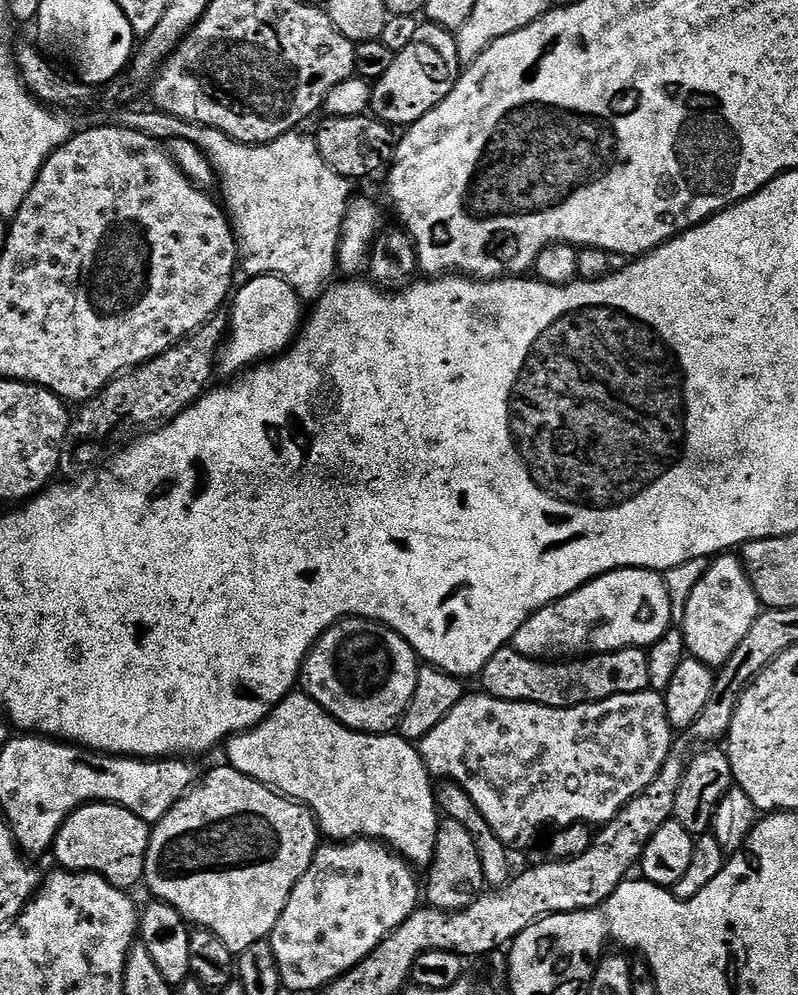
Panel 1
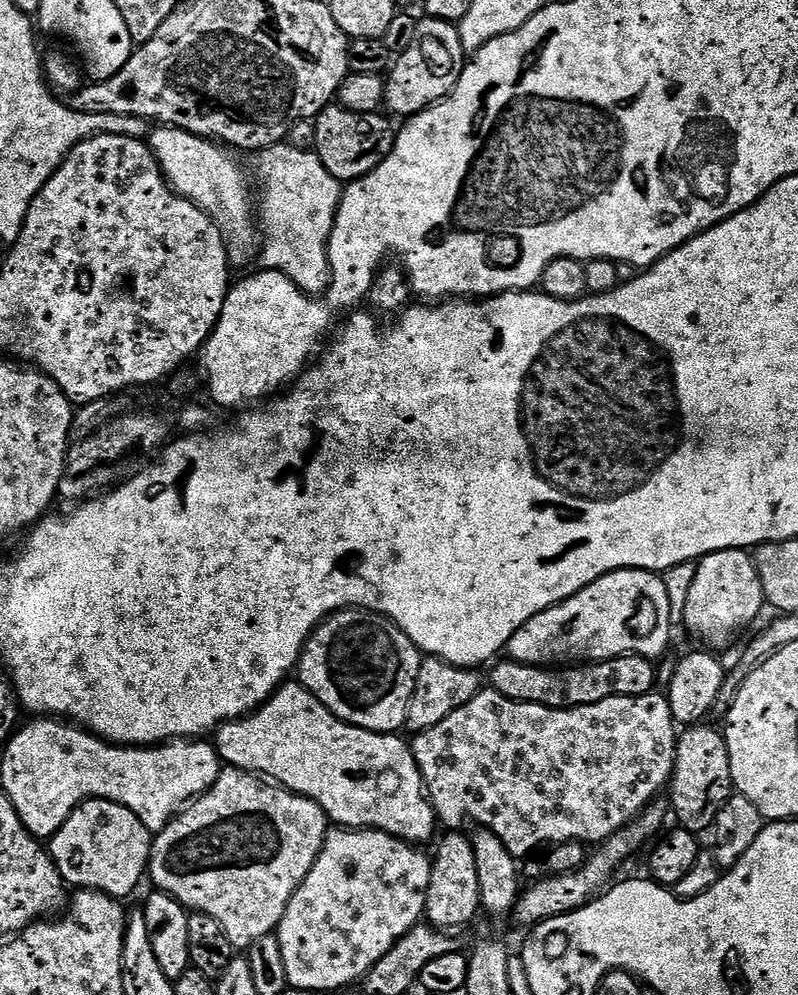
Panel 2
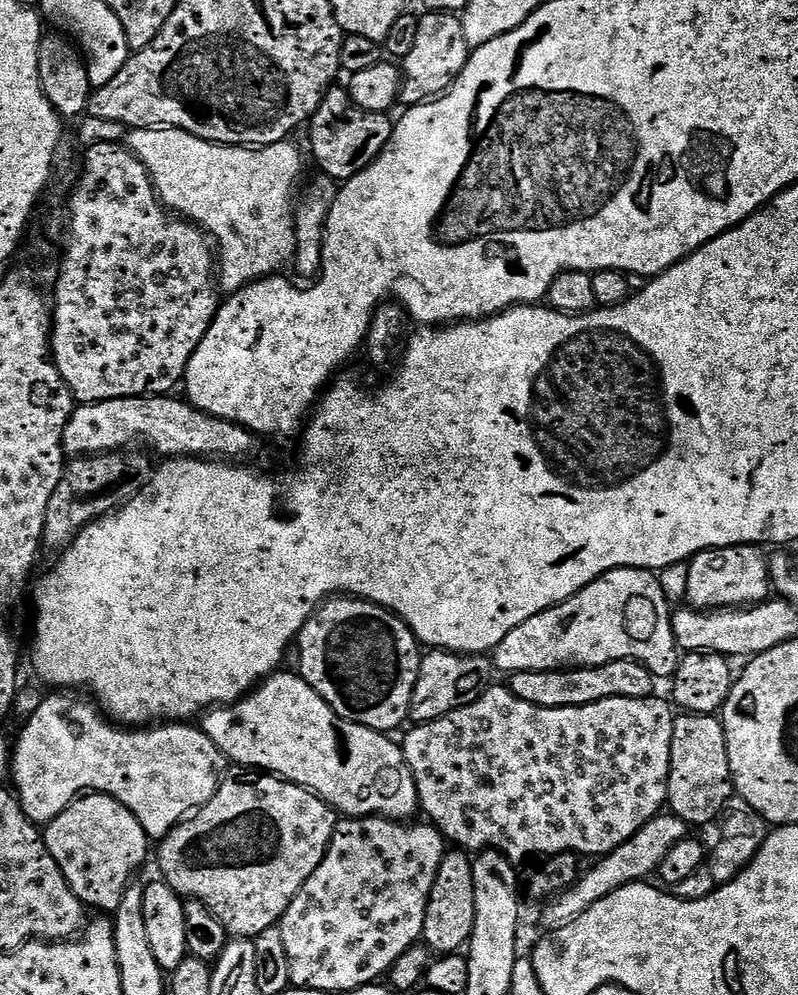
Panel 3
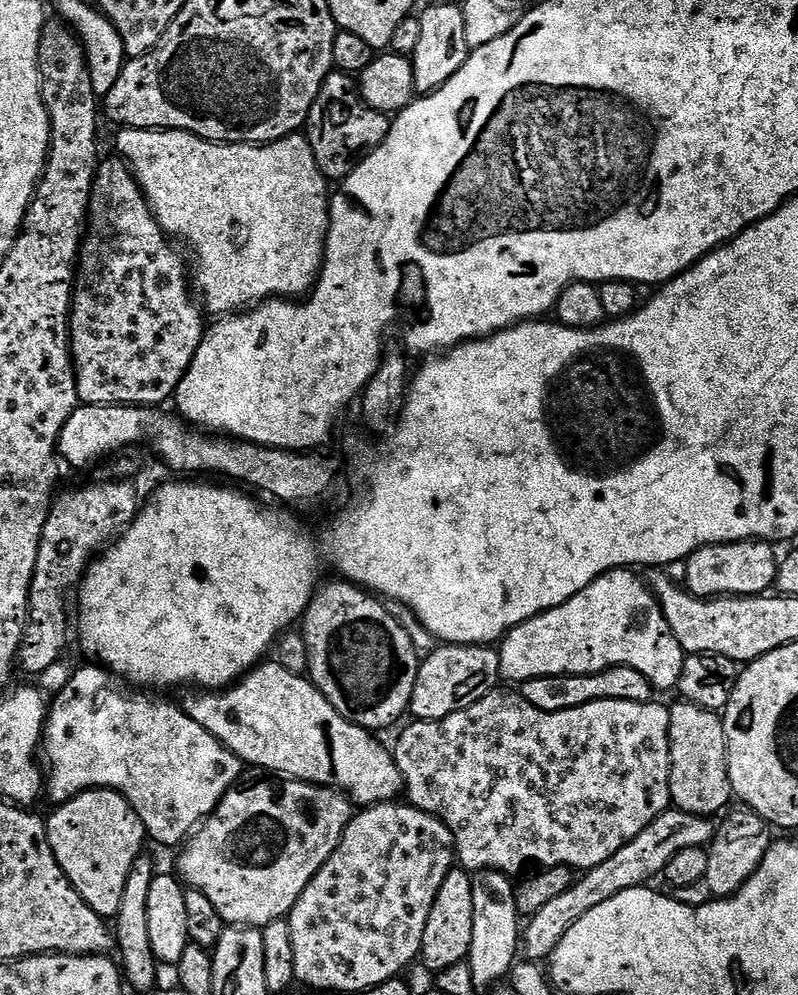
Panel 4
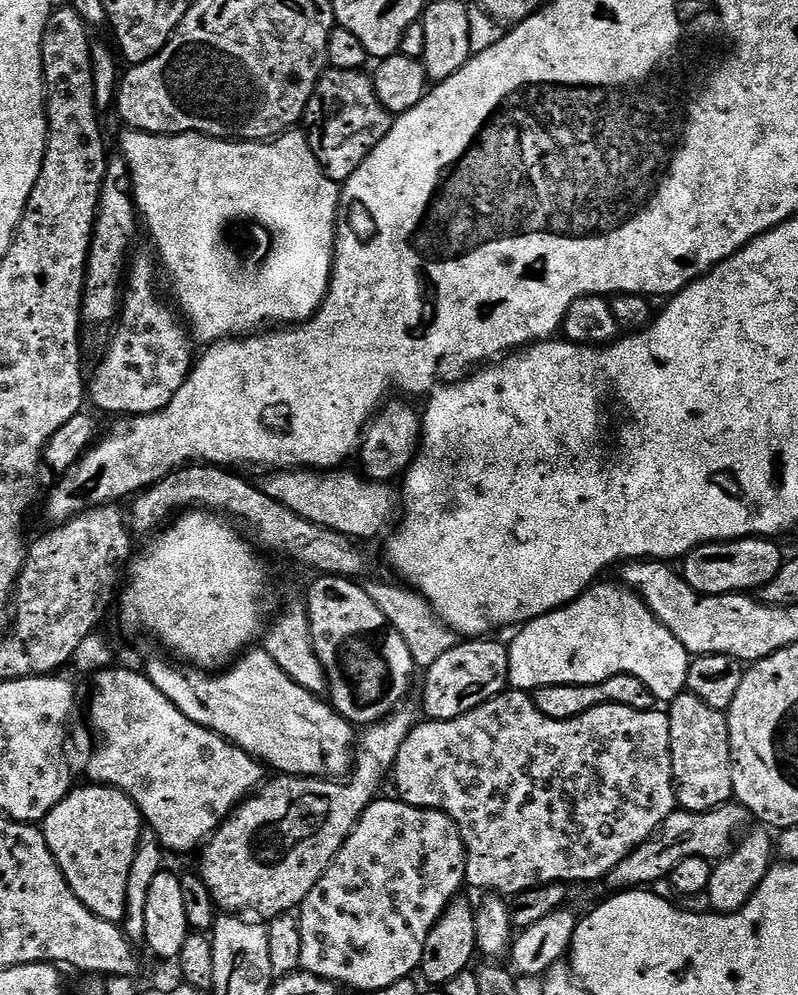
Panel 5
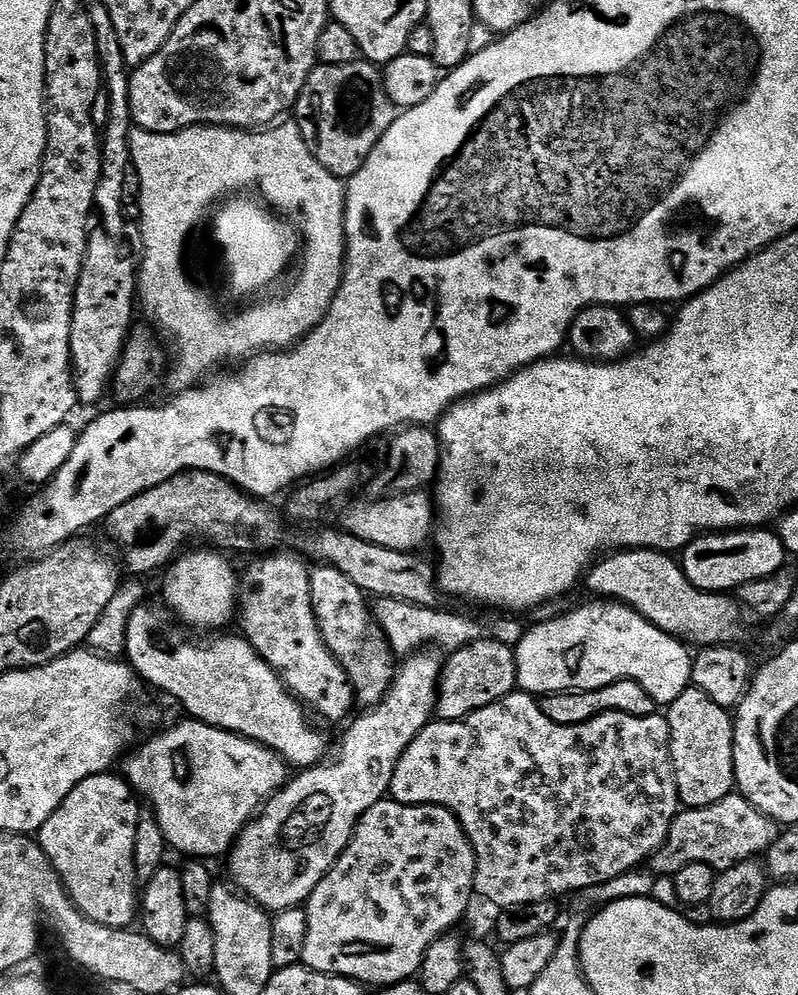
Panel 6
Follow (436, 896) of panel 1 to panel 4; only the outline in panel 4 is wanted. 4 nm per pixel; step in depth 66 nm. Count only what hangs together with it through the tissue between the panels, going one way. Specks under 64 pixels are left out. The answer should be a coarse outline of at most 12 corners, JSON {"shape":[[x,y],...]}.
{"shape":[[454,866],[430,906],[419,963],[465,963],[474,938],[473,873]]}

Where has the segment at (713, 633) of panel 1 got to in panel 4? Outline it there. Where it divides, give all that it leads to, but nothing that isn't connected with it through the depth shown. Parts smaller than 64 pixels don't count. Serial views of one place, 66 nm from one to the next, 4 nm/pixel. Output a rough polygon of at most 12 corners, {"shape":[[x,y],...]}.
{"shape":[[763,540],[707,544],[687,559],[694,596],[758,596],[776,583]]}

